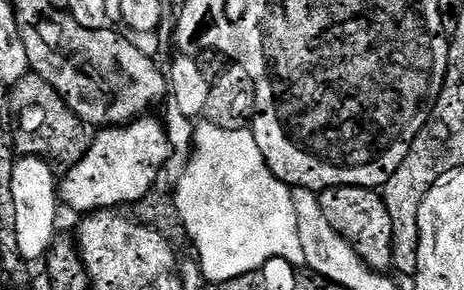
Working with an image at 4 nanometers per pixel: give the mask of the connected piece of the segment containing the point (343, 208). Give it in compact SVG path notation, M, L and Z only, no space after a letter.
M325 187L318 192L321 213L325 213L325 221L349 241L349 245L375 271L386 272L392 266L391 254L394 241L394 229L390 215L383 203L383 196L378 190L370 187Z

